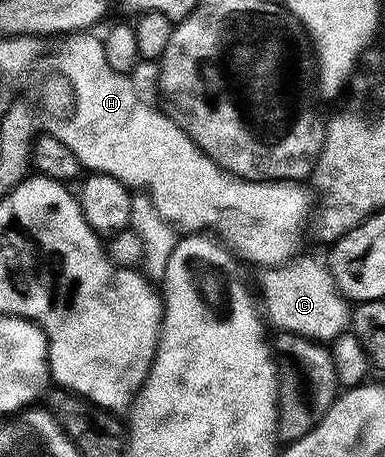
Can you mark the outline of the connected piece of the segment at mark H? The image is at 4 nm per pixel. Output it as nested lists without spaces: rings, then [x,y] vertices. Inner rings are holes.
[[[74,32],[69,35],[59,50],[46,52],[42,55],[36,66],[38,75],[34,78],[34,94],[38,97],[38,106],[36,105],[37,113],[40,115],[40,126],[45,133],[56,136],[56,140],[60,140],[60,144],[64,144],[67,148],[72,148],[72,156],[76,156],[76,160],[87,171],[96,174],[107,174],[116,180],[120,180],[127,188],[135,188],[134,186],[143,186],[145,193],[150,199],[150,203],[156,208],[156,212],[165,222],[171,226],[182,230],[202,230],[198,232],[209,232],[211,235],[217,236],[231,251],[243,254],[250,262],[255,262],[258,268],[268,266],[283,266],[284,263],[290,261],[299,253],[298,250],[302,246],[302,225],[307,225],[308,215],[310,210],[310,194],[305,190],[305,185],[296,182],[250,182],[246,178],[238,178],[234,174],[229,174],[227,170],[222,170],[217,164],[212,161],[209,156],[194,143],[191,138],[185,134],[176,125],[174,119],[169,114],[158,110],[154,106],[149,106],[148,103],[142,102],[142,98],[138,95],[136,87],[130,83],[131,79],[125,74],[116,72],[112,68],[112,64],[108,64],[107,58],[104,56],[104,48],[102,47],[102,39],[94,32]]]

